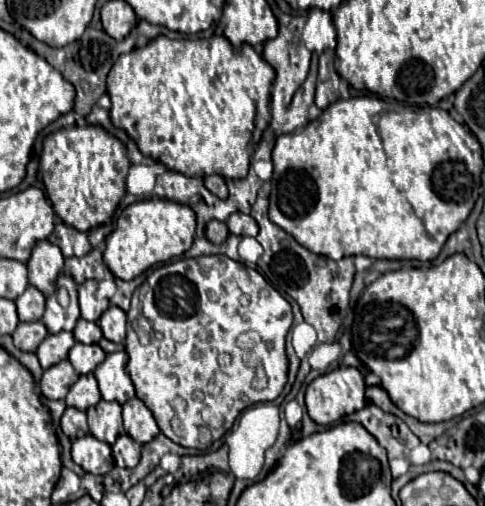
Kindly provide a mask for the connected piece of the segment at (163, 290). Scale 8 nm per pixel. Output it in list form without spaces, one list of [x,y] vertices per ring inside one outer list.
[[[200,256],[200,258],[186,258],[186,260],[174,260],[168,264],[162,264],[158,268],[154,268],[146,282],[140,284],[132,296],[132,306],[128,310],[128,336],[126,336],[126,352],[128,352],[128,364],[126,370],[136,386],[136,396],[152,410],[158,428],[162,434],[166,434],[170,440],[174,440],[180,446],[188,446],[188,448],[196,448],[196,450],[206,450],[212,442],[220,440],[230,426],[234,424],[236,416],[256,404],[256,402],[264,402],[264,400],[274,400],[278,398],[278,394],[282,392],[284,384],[286,384],[286,374],[288,374],[288,358],[286,358],[286,350],[284,350],[284,342],[286,342],[286,334],[292,326],[292,308],[288,304],[286,298],[282,298],[278,294],[278,290],[274,290],[262,274],[258,274],[254,268],[246,268],[236,260],[230,260],[228,256]]]

